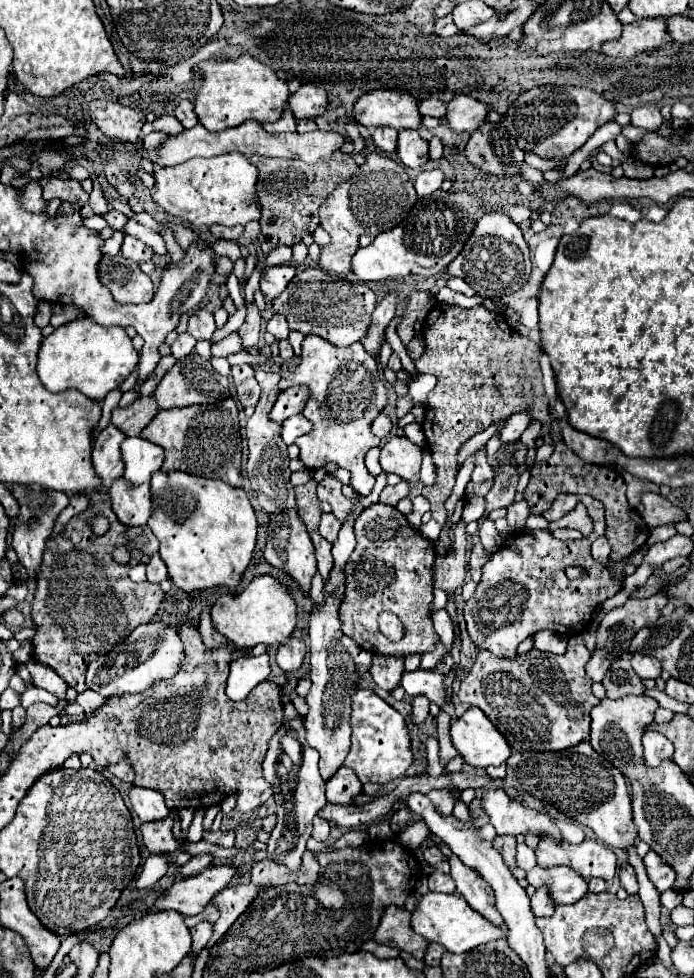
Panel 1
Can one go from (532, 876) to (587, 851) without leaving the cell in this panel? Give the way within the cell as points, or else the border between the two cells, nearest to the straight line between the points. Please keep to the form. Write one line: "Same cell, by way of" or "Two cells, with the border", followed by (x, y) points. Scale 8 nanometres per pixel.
Two cells, with the border (538, 864), (543, 867), (554, 867), (557, 865), (572, 867), (588, 882)

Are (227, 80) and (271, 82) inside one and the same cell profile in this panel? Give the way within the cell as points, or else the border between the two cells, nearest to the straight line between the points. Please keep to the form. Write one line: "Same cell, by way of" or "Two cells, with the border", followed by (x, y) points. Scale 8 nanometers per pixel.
Same cell, by way of (249, 85)

